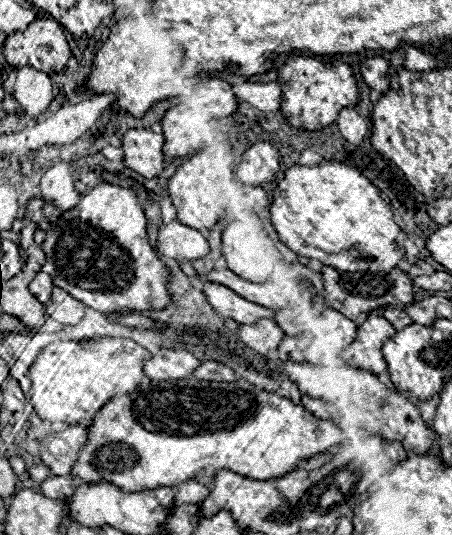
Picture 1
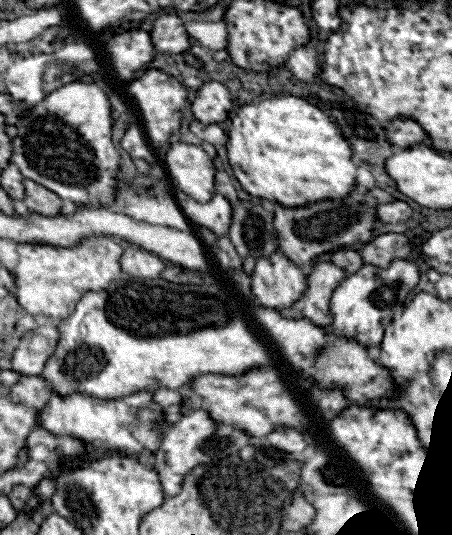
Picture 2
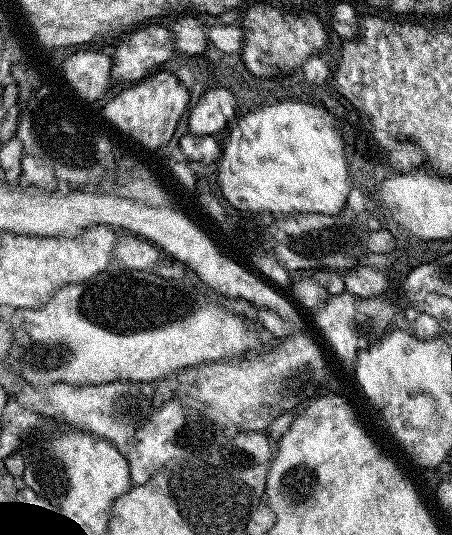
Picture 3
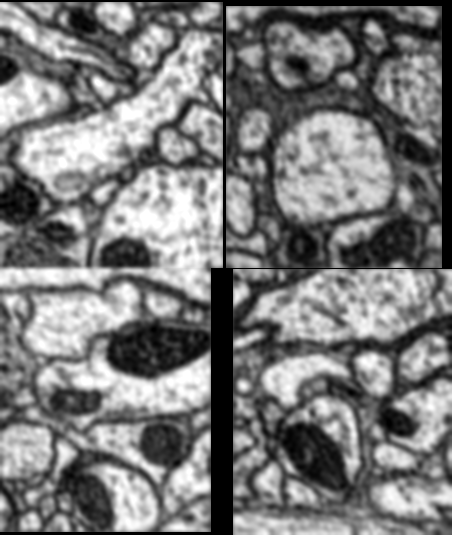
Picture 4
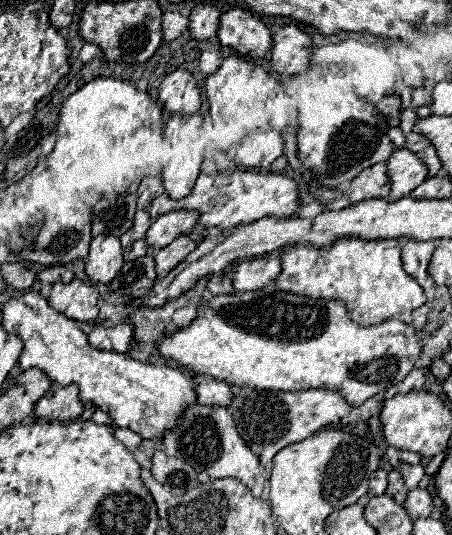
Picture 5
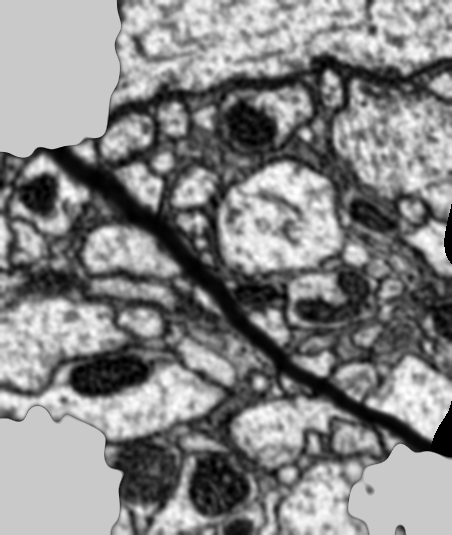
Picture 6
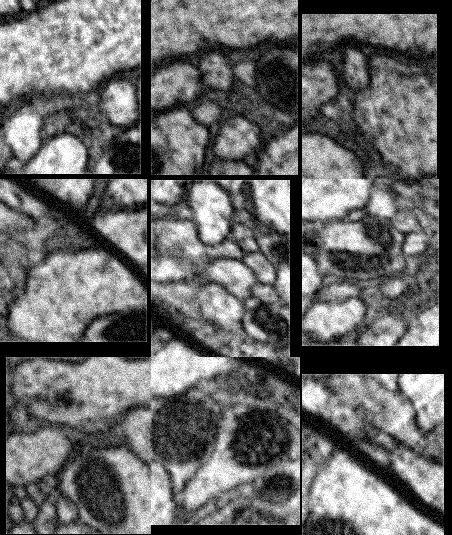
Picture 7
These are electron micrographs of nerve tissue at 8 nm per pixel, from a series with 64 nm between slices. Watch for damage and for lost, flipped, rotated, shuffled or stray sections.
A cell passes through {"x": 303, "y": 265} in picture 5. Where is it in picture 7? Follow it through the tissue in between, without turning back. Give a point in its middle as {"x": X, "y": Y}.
{"x": 64, "y": 294}

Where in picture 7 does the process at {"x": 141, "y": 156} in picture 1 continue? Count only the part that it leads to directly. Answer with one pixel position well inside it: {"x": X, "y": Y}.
{"x": 120, "y": 98}

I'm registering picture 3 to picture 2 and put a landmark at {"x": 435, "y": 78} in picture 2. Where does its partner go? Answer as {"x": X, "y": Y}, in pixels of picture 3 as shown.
{"x": 439, "y": 99}

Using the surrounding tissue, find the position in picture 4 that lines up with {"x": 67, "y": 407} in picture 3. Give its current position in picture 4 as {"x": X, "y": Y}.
{"x": 104, "y": 444}

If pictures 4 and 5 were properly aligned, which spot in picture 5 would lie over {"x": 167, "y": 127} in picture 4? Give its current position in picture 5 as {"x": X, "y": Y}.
{"x": 71, "y": 384}

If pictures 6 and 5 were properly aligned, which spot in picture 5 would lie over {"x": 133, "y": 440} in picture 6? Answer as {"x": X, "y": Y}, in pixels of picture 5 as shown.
{"x": 269, "y": 387}

